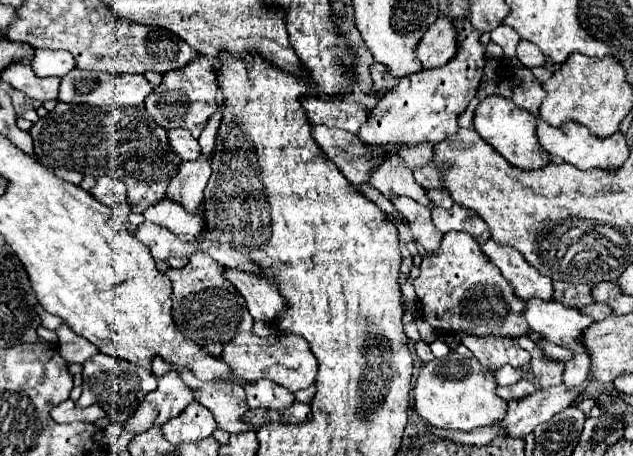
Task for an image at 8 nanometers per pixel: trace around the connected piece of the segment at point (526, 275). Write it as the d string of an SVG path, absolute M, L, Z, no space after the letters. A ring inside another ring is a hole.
M488 240L482 246L482 250L500 268L502 276L510 280L516 296L520 296L522 300L530 300L530 298L540 298L546 302L552 300L552 292L554 292L552 280L536 272L536 268L532 268L524 260L524 256L520 256L520 252L516 252L514 248L498 246L492 240Z

